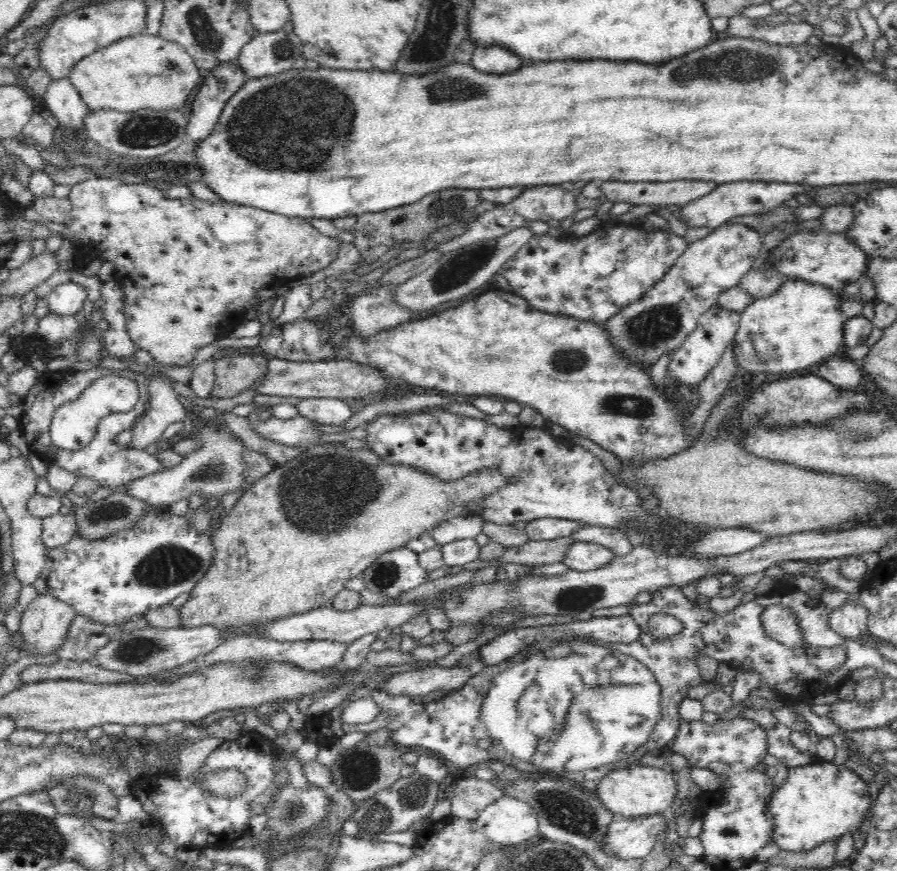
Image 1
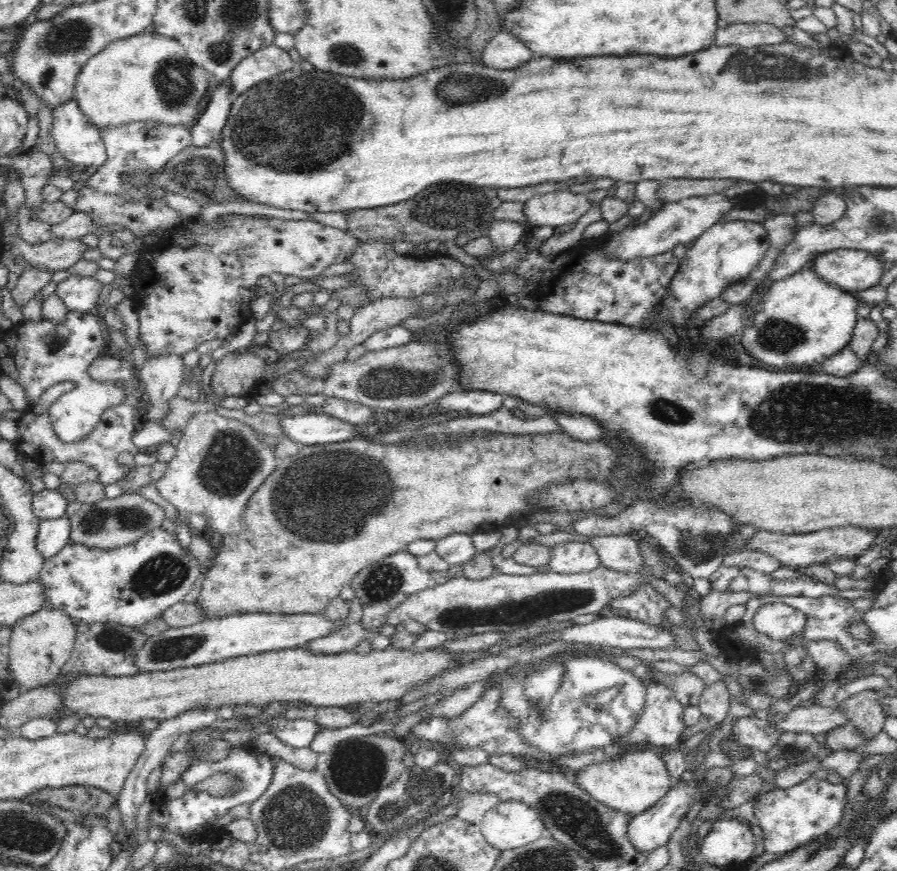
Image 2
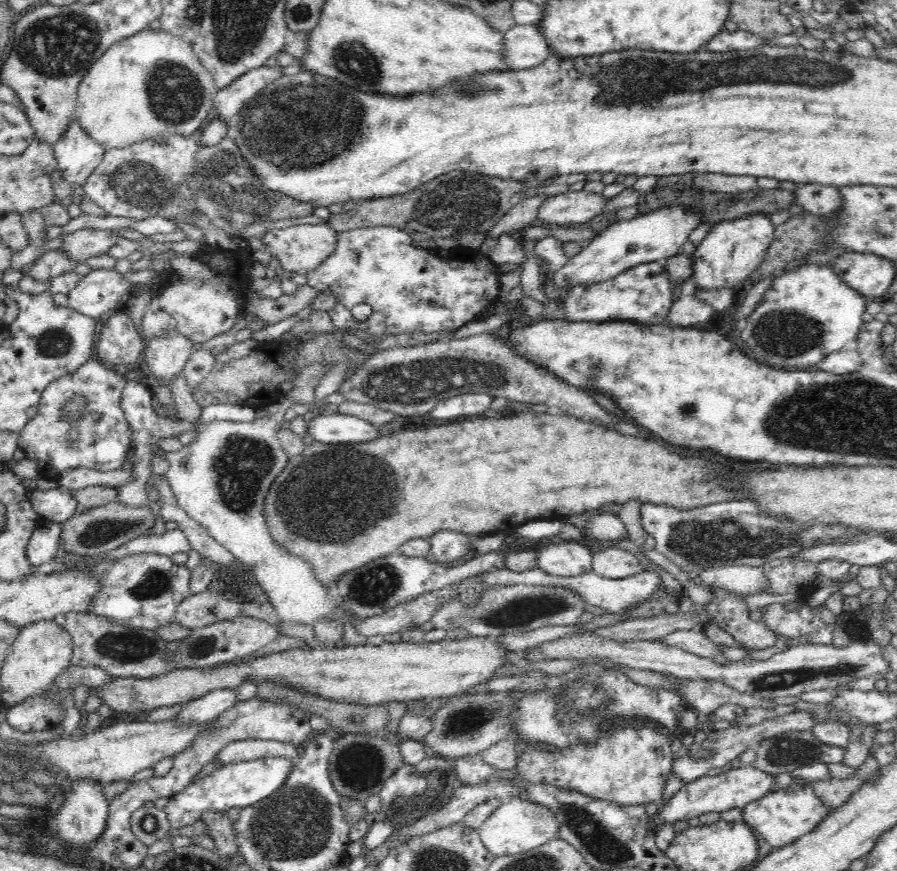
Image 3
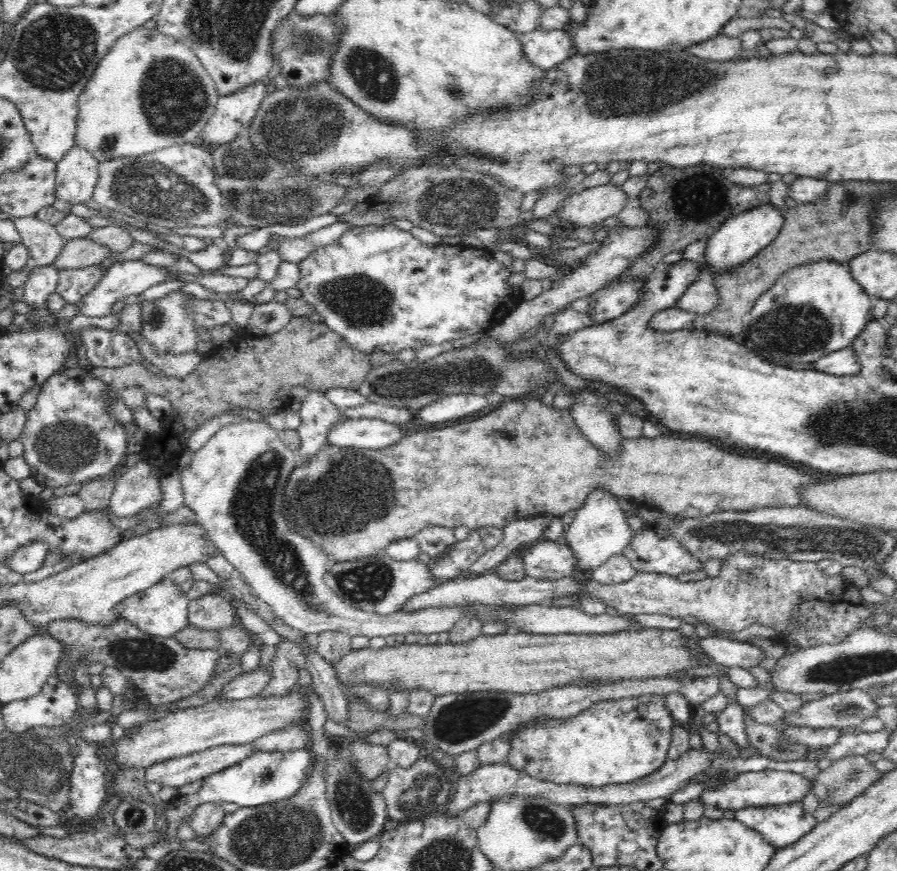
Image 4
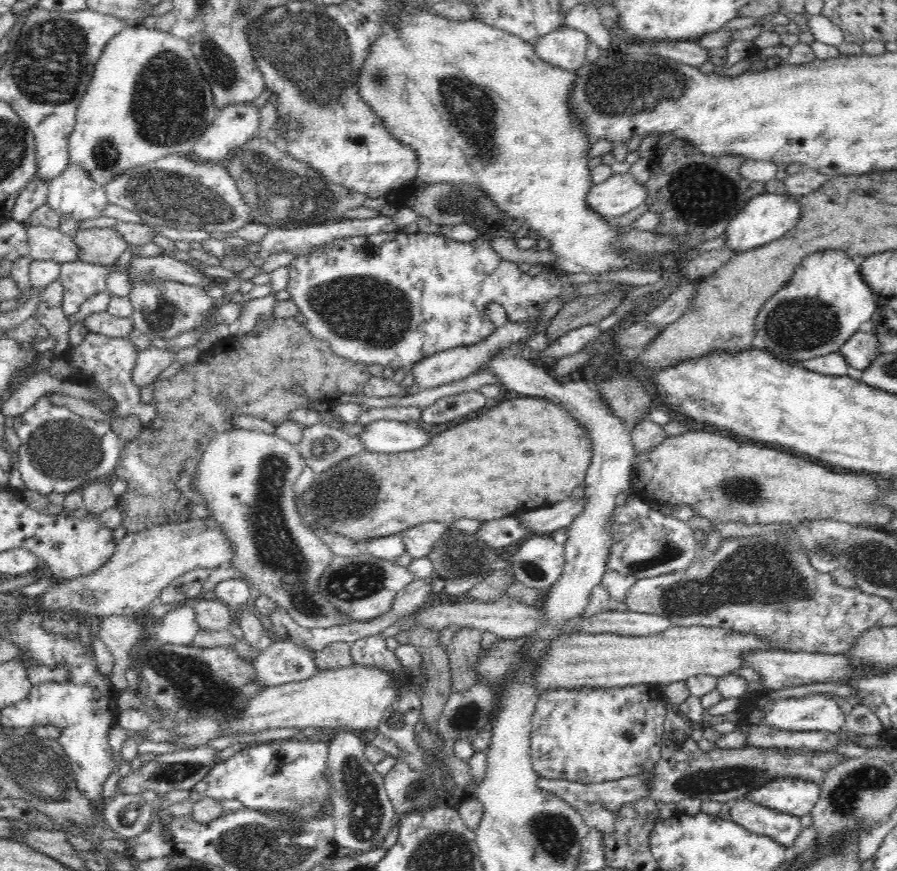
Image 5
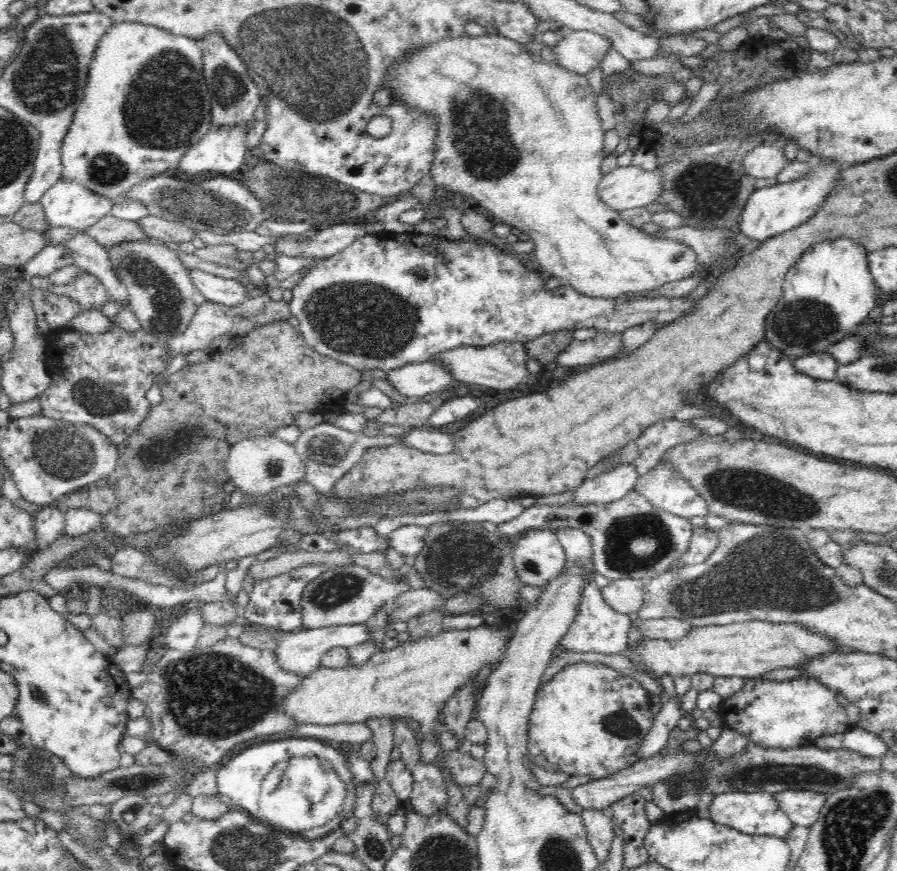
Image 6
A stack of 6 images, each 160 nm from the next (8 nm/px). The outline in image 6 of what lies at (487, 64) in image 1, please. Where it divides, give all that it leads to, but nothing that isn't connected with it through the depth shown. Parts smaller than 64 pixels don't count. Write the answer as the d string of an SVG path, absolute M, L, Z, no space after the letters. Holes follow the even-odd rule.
M569 30L552 47L552 51L556 53L558 66L586 77L594 68L600 67L602 58L610 48L613 48L612 41L604 35L590 30Z

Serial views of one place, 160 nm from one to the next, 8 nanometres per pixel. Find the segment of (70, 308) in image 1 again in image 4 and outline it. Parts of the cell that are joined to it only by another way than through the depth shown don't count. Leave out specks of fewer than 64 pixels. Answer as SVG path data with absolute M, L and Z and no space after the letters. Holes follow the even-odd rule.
M132 259L122 262L116 261L108 268L106 276L96 284L96 288L82 296L82 300L78 302L78 305L81 306L79 313L84 314L84 316L92 316L92 318L94 316L98 316L98 318L108 316L111 313L112 305L122 300L125 296L142 294L142 292L146 292L148 288L152 288L156 284L162 284L162 282L168 282L168 280L175 278L177 276L168 272L166 267L146 264L142 259Z

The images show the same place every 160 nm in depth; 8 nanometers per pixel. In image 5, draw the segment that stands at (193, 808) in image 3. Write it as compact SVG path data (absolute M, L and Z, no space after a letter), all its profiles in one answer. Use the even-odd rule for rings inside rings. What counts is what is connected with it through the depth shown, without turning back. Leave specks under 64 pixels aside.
M280 740L250 745L230 754L191 790L195 802L210 797L219 801L236 799L245 808L264 813L295 811L298 817L310 820L316 816L333 814L330 801L330 781L326 775L329 743L306 740Z

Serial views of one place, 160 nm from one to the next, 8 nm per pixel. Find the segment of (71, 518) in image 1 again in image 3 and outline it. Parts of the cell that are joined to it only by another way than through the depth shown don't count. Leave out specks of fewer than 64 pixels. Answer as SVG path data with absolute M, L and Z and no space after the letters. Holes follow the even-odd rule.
M52 521L35 528L26 550L28 562L32 567L38 567L54 560L61 544L60 533L61 524Z

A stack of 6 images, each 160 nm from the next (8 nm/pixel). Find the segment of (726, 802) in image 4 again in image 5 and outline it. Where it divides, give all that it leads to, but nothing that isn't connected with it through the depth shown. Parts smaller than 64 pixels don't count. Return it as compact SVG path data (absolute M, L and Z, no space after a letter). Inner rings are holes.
M778 778L746 794L759 805L802 818L820 798L820 785L800 778Z

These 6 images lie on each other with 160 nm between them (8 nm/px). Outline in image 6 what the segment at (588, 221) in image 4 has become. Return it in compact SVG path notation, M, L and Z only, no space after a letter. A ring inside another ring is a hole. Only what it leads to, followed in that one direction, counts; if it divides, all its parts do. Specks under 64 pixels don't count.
M619 166L612 172L605 174L598 188L598 197L606 206L620 213L622 210L646 207L648 204L656 203L662 192L662 179L660 169L644 170L640 166Z

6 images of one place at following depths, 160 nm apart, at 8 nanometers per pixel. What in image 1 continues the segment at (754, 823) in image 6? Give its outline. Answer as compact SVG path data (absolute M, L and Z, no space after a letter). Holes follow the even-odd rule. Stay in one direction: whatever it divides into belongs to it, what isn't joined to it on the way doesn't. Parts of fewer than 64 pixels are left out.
M818 760L802 767L792 767L782 786L776 788L772 793L767 806L767 812L774 816L771 841L781 850L794 852L812 850L825 840L832 840L837 844L843 834L847 832L853 834L860 830L865 820L864 815L870 813L867 811L870 808L868 787L868 783L854 771L848 767L838 767L838 765L829 763L829 760Z

